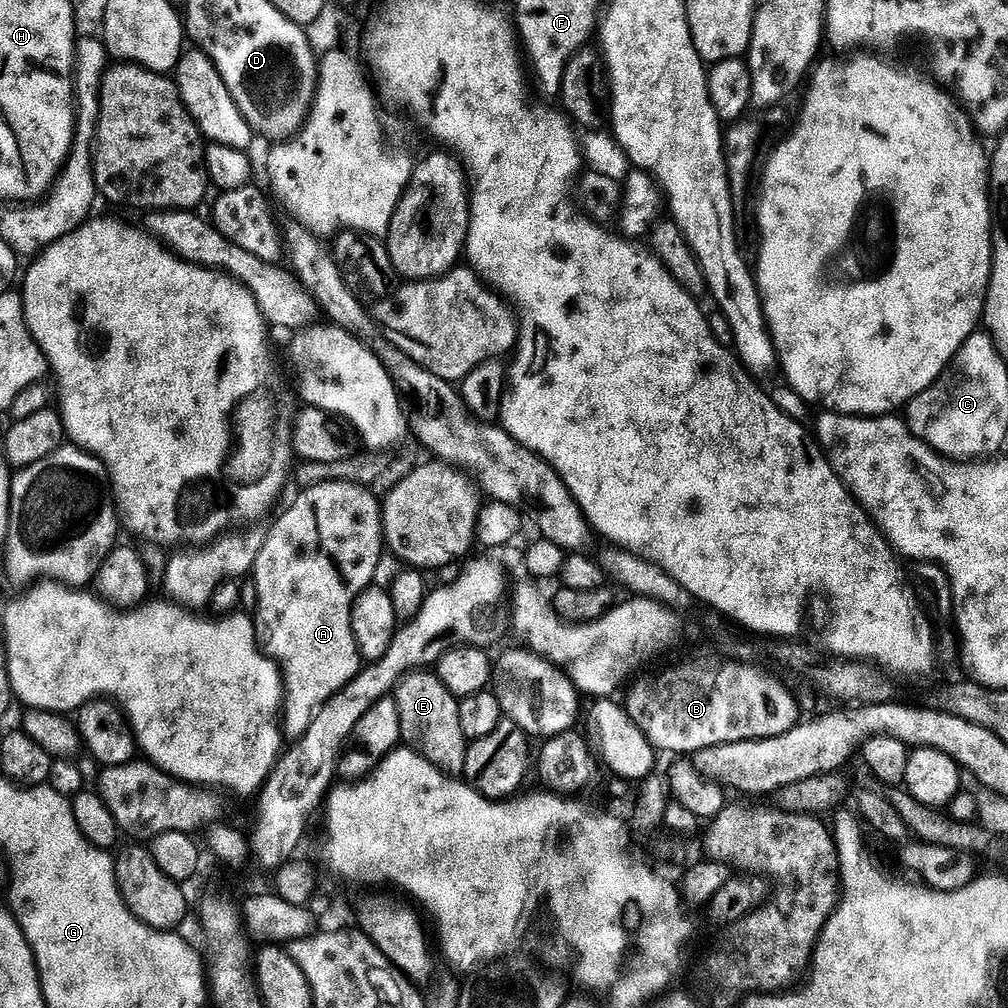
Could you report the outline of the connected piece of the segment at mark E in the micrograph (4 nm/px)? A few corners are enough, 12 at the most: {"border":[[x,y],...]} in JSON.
{"border":[[432,670],[396,685],[400,738],[449,774],[468,745],[460,700]]}

